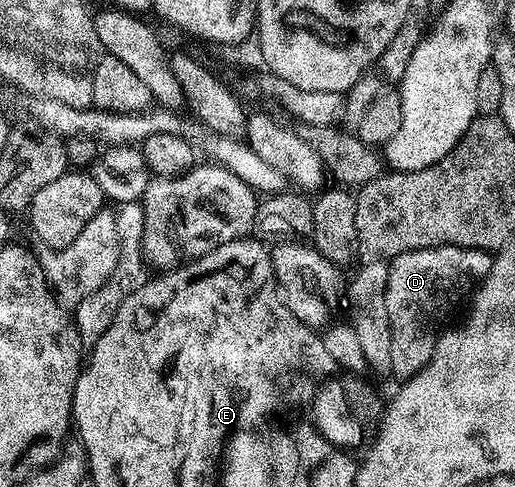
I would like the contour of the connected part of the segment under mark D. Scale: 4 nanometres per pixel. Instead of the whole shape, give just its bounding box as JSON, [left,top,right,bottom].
[385,246,493,380]

